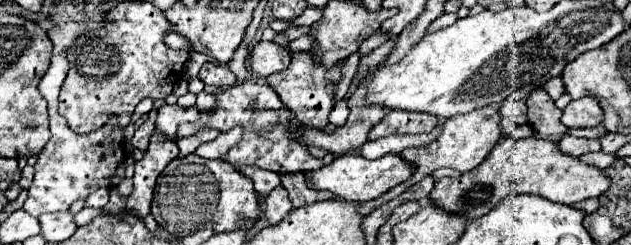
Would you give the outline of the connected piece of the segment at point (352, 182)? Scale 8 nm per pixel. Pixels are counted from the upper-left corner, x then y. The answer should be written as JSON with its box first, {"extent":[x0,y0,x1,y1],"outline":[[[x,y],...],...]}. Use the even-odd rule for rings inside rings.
{"extent":[308,153,414,203],"outline":[[[388,153],[386,157],[380,159],[364,159],[360,155],[342,155],[336,157],[330,165],[324,165],[318,171],[308,173],[308,185],[314,189],[326,189],[330,193],[334,193],[340,199],[346,201],[356,201],[356,203],[364,203],[364,201],[372,201],[376,197],[380,197],[382,193],[386,193],[388,189],[392,189],[394,185],[410,179],[414,173],[414,169],[410,169],[410,165],[406,165],[406,161],[402,161],[402,155],[396,153]]]}

